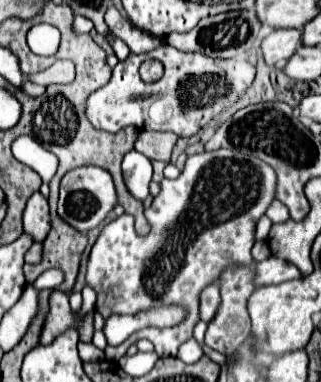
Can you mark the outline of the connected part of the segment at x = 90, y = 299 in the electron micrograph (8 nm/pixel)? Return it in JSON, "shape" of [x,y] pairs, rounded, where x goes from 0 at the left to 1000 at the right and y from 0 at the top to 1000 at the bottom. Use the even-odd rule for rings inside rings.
{"shape":[[[265,749],[259,754],[259,806],[252,806],[252,817],[240,817],[240,827],[265,827],[277,812],[290,812],[296,806],[296,780],[302,780],[296,759],[283,749]]]}

